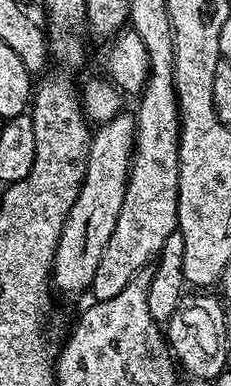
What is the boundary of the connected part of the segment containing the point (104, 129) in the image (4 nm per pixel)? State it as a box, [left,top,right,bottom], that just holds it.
[52,114,136,295]

